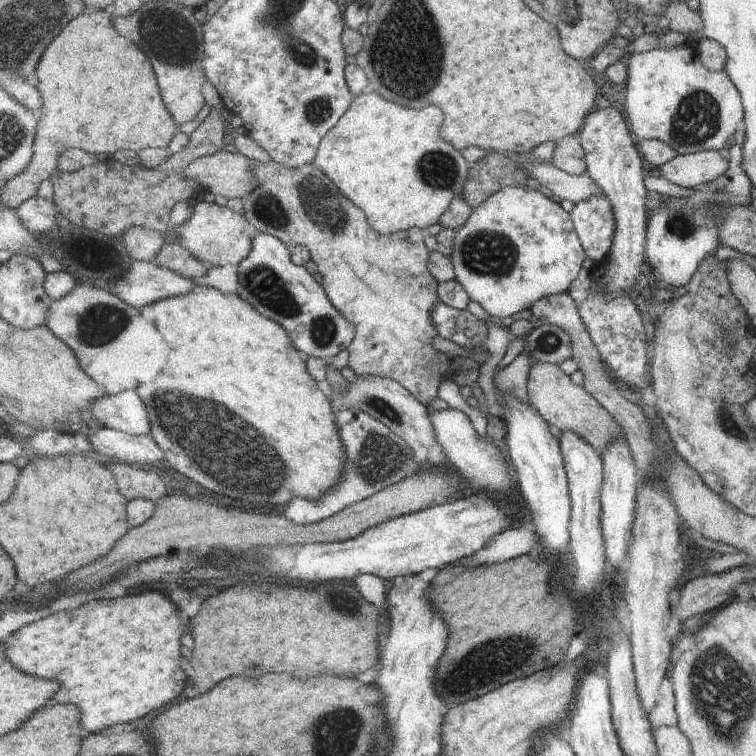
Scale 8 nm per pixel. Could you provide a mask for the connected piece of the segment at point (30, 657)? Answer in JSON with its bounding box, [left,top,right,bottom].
[5,590,185,734]

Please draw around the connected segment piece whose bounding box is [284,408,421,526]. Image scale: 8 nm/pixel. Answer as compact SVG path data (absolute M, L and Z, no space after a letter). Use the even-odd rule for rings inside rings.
M358 408L339 411L334 415L343 446L345 446L345 454L347 454L345 472L341 476L339 484L333 490L329 490L321 500L313 502L313 500L305 500L305 498L295 498L290 505L286 506L285 518L289 518L295 524L303 526L317 524L317 522L339 514L351 505L363 502L384 488L411 478L413 474L417 474L421 470L419 464L415 462L415 456L413 456L409 444L380 420Z

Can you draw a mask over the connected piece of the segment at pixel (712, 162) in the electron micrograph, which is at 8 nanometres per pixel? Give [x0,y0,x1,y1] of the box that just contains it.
[657,151,727,188]

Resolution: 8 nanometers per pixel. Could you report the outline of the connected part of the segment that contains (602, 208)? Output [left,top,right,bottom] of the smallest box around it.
[572,194,616,262]

